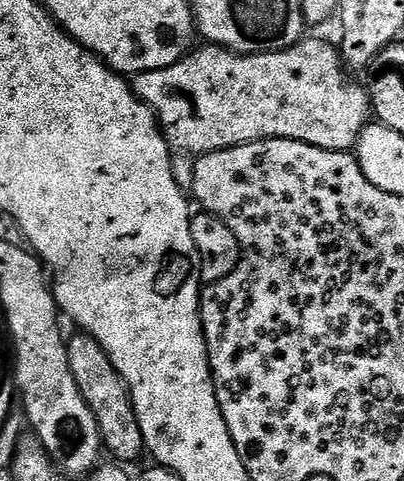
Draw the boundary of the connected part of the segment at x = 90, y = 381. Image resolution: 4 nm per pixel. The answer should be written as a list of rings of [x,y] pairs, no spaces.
[[[81,332],[69,335],[66,351],[68,368],[72,368],[72,376],[76,376],[76,388],[80,388],[80,396],[84,396],[84,404],[88,404],[88,408],[92,408],[92,416],[96,416],[105,453],[111,454],[114,457],[111,459],[122,464],[143,457],[146,445],[144,436],[140,432],[140,420],[136,420],[136,412],[132,408],[128,388],[120,372],[116,372],[112,360],[108,360],[108,352],[100,348],[100,344],[93,336]]]

